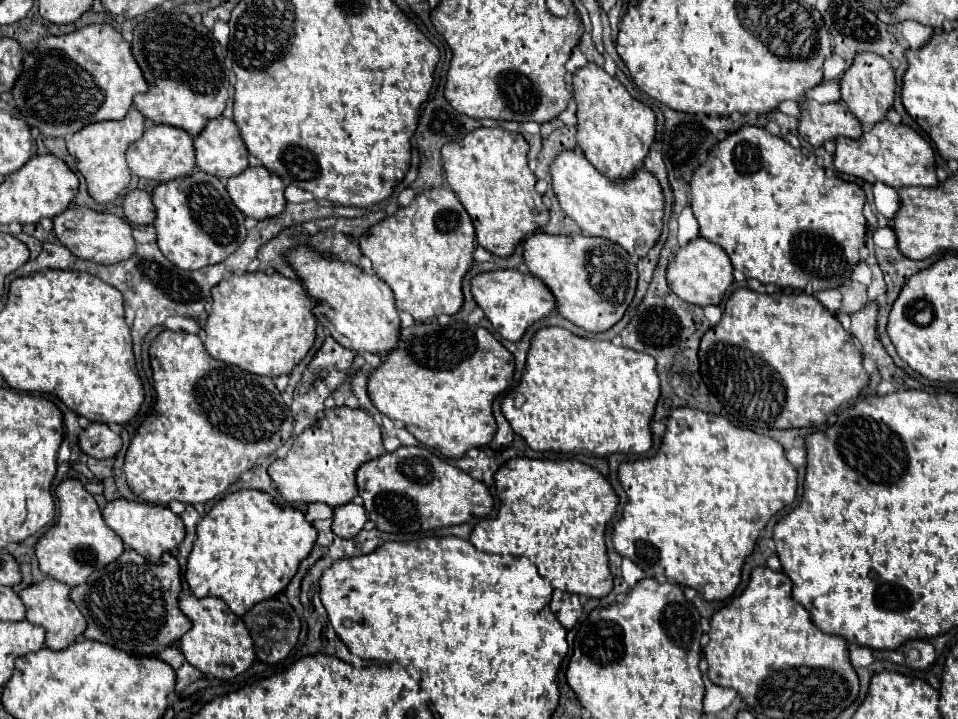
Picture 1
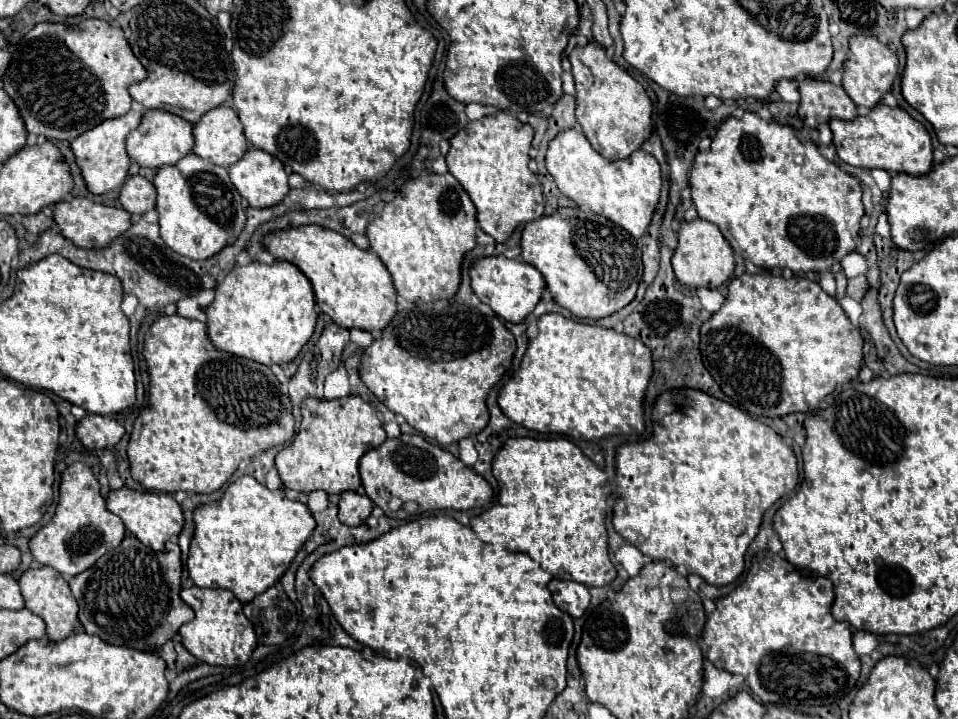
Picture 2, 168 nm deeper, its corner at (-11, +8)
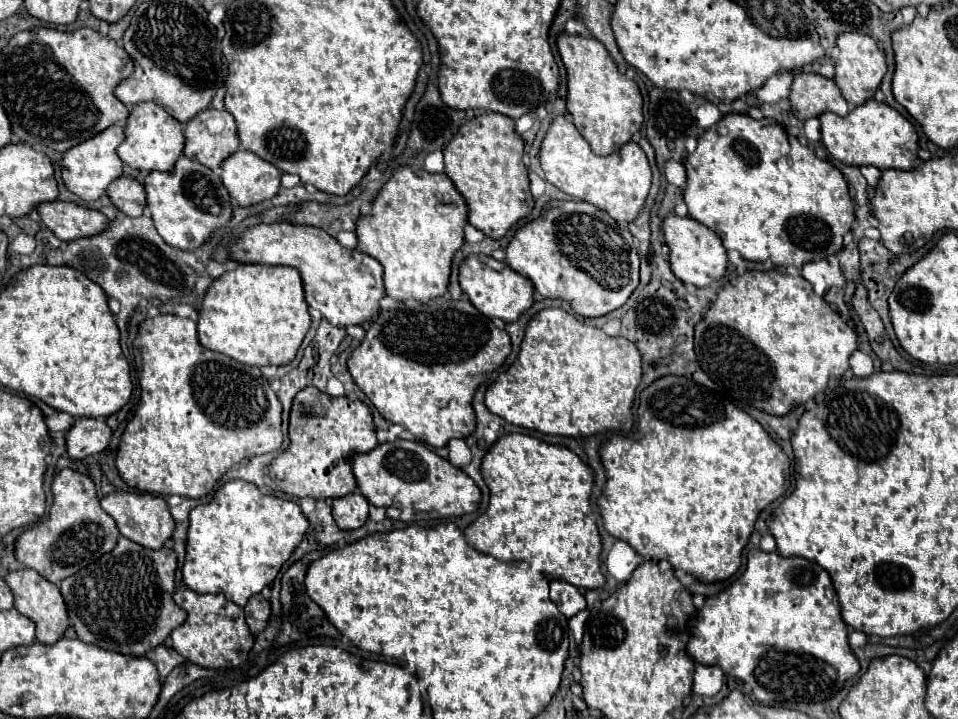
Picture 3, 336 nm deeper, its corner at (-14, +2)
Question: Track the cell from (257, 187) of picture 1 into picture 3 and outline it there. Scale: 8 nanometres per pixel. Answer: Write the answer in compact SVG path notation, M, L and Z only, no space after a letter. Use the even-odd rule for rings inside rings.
M237 150L223 162L223 184L239 206L253 206L273 198L281 188L281 172L263 158Z

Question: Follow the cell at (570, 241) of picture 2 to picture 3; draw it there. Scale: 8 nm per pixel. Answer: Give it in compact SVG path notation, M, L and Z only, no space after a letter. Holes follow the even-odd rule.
M549 202L541 218L527 222L515 232L505 252L505 264L527 276L543 298L565 300L583 318L599 318L621 308L639 284L639 254L631 232L587 202Z

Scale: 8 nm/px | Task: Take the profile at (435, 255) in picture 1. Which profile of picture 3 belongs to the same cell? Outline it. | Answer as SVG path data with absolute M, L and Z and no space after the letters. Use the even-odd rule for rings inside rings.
M399 166L391 180L383 186L373 202L373 210L367 216L359 218L357 238L359 250L373 256L381 262L385 274L385 292L395 300L415 298L419 302L429 302L447 292L453 256L465 244L465 226L467 226L467 202L455 188L455 184L447 178L447 174L429 174L425 170L411 170L409 166Z

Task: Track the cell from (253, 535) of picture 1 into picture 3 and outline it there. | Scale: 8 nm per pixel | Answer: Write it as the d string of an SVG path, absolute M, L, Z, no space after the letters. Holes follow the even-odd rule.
M231 480L209 504L197 506L189 514L183 582L199 594L221 592L231 602L245 606L253 594L273 584L307 528L309 520L295 502L265 496L247 480Z

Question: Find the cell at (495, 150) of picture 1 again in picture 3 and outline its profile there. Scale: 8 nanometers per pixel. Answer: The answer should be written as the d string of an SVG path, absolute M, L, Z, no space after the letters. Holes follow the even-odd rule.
M485 112L459 128L457 136L445 146L445 174L453 180L467 202L469 222L485 236L499 240L511 226L531 214L527 166L523 164L525 140L515 134L515 122L503 114Z

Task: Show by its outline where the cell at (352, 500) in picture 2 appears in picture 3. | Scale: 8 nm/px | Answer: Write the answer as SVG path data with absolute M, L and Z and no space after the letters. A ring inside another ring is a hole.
M347 494L333 500L333 518L343 530L357 530L369 518L369 502L359 494Z

